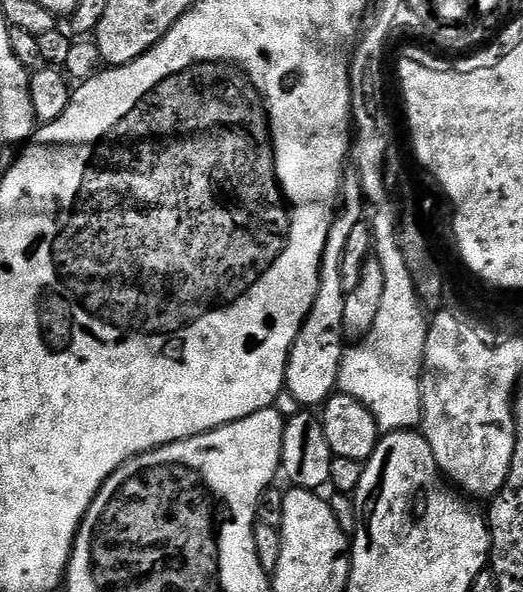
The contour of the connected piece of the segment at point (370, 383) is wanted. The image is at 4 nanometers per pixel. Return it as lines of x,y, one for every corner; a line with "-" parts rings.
374,221
371,229
375,257
379,264
383,264
383,300
379,303
379,312
375,316
373,327
365,333
364,338
346,349
337,384
340,393
359,400
368,408
371,416
375,416
378,431
411,430
421,424
421,370
425,366
425,345
429,331
427,310
421,305
421,298
415,292
411,272
407,272
407,264
403,260
403,252
399,252
398,223

